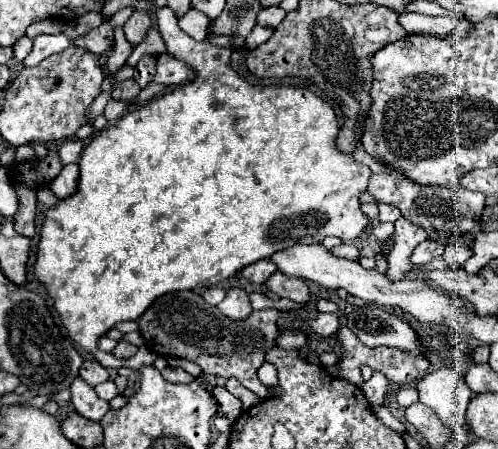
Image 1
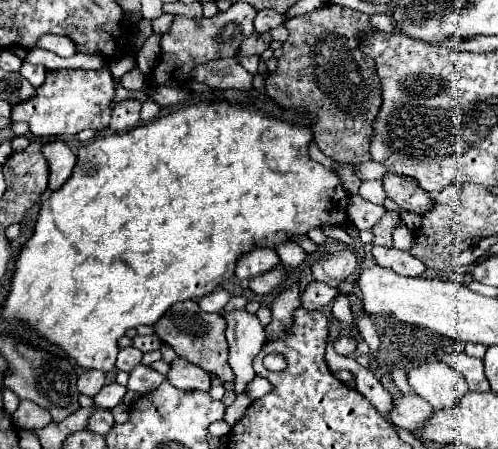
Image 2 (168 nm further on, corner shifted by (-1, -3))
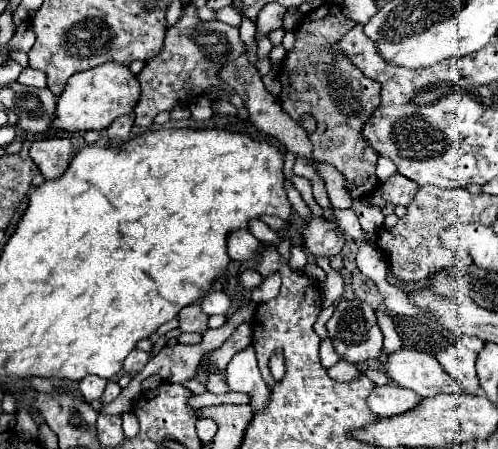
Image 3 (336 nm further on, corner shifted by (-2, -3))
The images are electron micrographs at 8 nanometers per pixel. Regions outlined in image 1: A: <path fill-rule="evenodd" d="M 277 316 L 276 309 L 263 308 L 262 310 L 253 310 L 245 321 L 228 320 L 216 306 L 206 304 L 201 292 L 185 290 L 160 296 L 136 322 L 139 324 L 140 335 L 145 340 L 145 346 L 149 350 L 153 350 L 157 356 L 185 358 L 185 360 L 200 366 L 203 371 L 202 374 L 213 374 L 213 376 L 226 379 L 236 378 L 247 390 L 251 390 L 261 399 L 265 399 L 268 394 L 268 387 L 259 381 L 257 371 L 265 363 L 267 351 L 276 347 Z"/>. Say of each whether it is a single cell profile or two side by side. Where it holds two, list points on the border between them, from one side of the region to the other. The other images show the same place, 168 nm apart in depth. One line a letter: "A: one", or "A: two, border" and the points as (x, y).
A: one

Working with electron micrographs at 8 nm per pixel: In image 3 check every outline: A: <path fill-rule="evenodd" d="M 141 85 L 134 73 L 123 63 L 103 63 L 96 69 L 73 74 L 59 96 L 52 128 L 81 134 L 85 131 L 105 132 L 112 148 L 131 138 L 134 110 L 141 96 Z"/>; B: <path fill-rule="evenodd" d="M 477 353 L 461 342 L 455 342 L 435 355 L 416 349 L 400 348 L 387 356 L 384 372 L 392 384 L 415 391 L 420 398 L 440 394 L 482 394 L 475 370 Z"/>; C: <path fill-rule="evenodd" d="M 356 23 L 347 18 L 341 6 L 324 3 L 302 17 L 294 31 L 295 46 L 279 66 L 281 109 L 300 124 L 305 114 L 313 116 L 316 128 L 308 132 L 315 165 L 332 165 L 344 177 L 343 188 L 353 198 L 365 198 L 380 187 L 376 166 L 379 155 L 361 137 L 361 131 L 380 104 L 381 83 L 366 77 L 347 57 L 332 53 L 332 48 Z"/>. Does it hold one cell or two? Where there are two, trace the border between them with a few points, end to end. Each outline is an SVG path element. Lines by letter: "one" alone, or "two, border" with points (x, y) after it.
A: two, border (133, 114), (121, 114), (105, 131)
B: two, border (434, 355), (436, 360), (457, 381), (463, 391)
C: one

